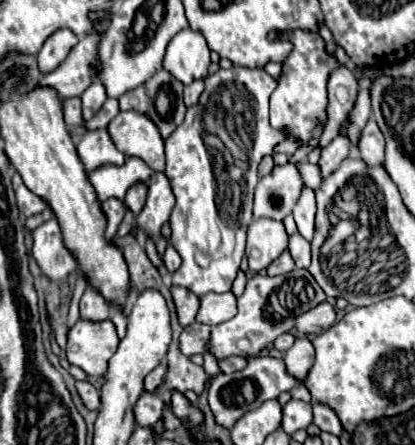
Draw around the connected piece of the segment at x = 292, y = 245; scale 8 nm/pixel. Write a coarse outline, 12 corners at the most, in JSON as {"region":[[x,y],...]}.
{"region":[[294,233],[288,251],[296,267],[310,265],[310,243]]}

